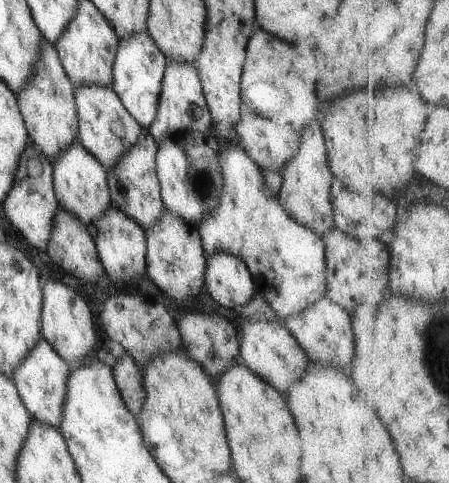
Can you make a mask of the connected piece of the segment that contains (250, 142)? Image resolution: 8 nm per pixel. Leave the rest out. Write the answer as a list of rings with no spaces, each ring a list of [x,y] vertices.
[[[241,105],[239,120],[234,129],[238,134],[238,146],[261,169],[281,172],[286,162],[298,151],[300,134],[303,129],[294,129],[289,124],[278,125],[269,119],[253,114],[245,106]]]

